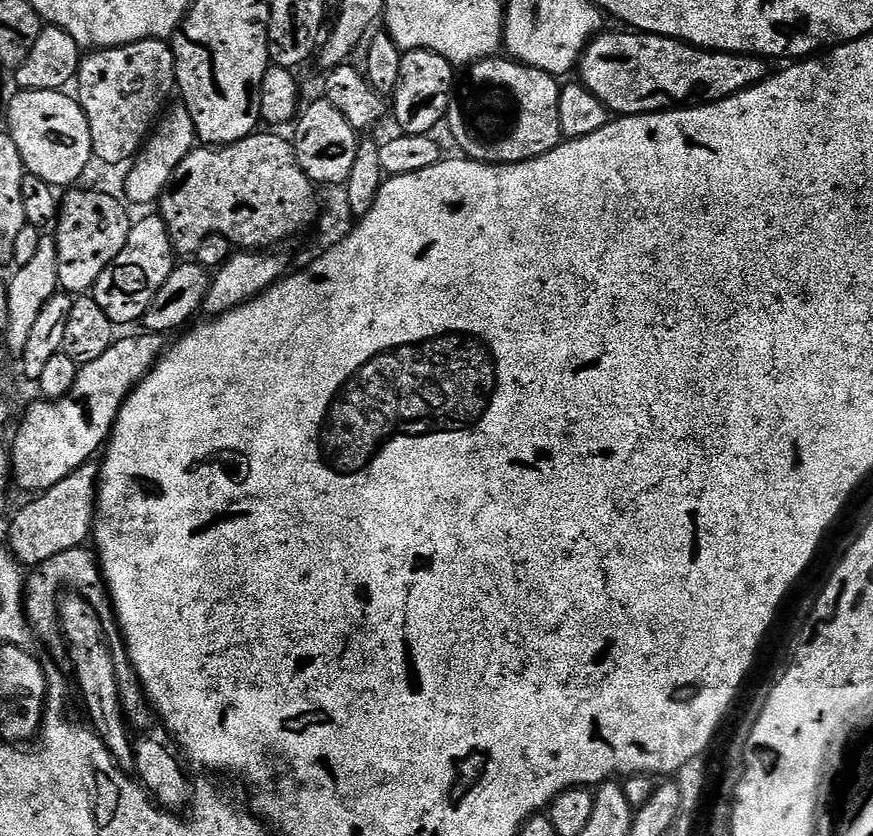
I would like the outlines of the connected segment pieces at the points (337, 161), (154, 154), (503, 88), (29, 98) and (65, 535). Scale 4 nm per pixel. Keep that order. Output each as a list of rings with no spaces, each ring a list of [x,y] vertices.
[[[319,98],[312,105],[305,107],[299,113],[295,121],[296,136],[294,135],[294,147],[296,157],[302,166],[302,170],[311,178],[313,184],[347,185],[350,178],[350,170],[354,170],[354,158],[360,149],[360,140],[356,129],[346,122],[338,106],[334,106],[327,98]]]
[[[182,102],[177,103],[177,108],[175,106],[169,107],[154,131],[149,135],[144,147],[131,161],[130,167],[132,169],[129,170],[128,177],[124,180],[125,193],[123,192],[123,195],[129,201],[132,199],[136,204],[155,205],[164,195],[164,189],[172,181],[174,170],[178,170],[182,158],[191,154],[197,144],[194,118],[190,118],[188,107]]]
[[[489,58],[471,65],[472,77],[464,92],[464,101],[453,99],[448,108],[446,128],[452,131],[456,144],[470,160],[481,160],[483,164],[521,164],[552,151],[561,143],[558,126],[558,98],[561,81],[548,72],[531,68],[511,58]]]
[[[20,90],[15,94],[17,96],[8,104],[6,132],[14,146],[18,146],[18,154],[22,154],[25,173],[50,182],[58,190],[75,185],[72,183],[83,178],[88,163],[94,160],[90,122],[79,100],[64,90]]]
[[[89,462],[74,470],[74,474],[62,478],[58,486],[48,488],[29,499],[32,501],[13,518],[12,525],[8,528],[7,543],[14,549],[16,559],[25,565],[35,566],[46,562],[46,558],[54,558],[54,554],[87,545],[96,523],[99,482],[100,464]]]

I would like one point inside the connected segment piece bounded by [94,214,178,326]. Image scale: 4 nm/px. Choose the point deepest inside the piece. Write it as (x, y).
(125, 289)

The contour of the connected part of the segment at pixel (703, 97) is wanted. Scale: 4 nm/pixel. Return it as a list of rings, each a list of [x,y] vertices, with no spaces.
[[[605,30],[589,42],[578,65],[579,79],[602,98],[609,113],[621,116],[645,116],[648,112],[667,112],[678,108],[691,108],[702,104],[713,104],[730,98],[742,90],[761,84],[770,75],[769,61],[762,56],[750,56],[747,52],[714,52],[686,44],[683,40],[672,40],[668,36],[654,36],[651,32],[635,30]]]

